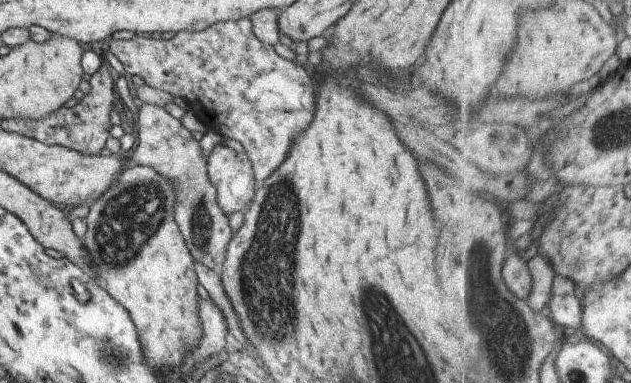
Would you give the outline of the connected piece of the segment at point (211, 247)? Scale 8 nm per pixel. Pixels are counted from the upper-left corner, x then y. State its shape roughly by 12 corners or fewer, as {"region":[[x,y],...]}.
{"region":[[141,103],[128,164],[174,182],[192,259],[221,266],[232,237],[198,142]]}

